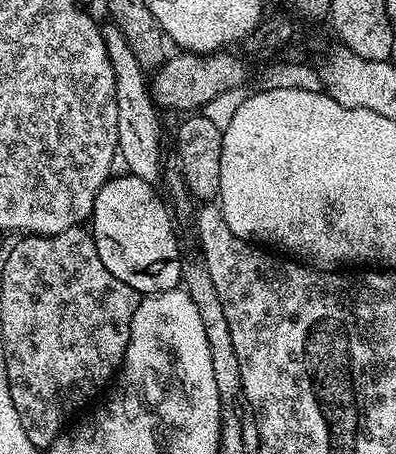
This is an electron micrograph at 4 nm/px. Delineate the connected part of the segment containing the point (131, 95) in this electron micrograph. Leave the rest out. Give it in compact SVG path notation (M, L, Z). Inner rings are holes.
M106 25L99 34L106 45L106 56L110 58L111 69L115 77L115 99L119 109L117 122L117 150L119 159L125 162L124 170L128 174L157 181L162 178L163 158L161 159L161 119L159 108L153 102L147 72L135 61L135 53L131 53L131 45L123 37L118 27Z

